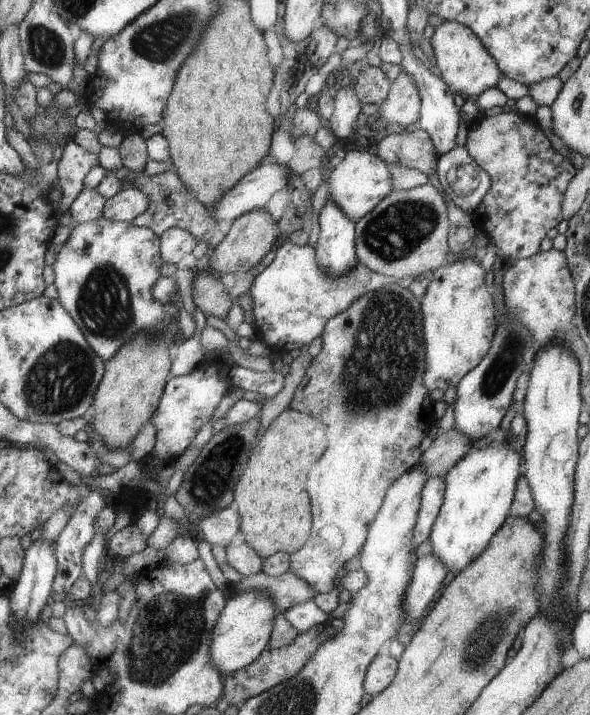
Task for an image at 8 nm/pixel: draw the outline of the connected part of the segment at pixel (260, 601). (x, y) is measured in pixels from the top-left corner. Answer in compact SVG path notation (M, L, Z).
M241 592L241 594L231 595L228 605L223 608L216 625L213 626L212 643L209 646L212 665L222 677L244 669L267 648L276 614L276 603L267 594Z

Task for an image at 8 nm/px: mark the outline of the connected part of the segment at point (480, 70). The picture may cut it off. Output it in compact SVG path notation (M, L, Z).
M440 21L431 38L428 39L433 48L435 64L441 74L441 80L450 90L459 91L468 98L480 96L485 90L497 86L501 72L483 44L467 26L454 21Z

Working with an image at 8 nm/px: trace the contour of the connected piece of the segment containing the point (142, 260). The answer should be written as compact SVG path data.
M101 217L93 222L74 225L69 238L55 256L52 265L55 279L52 286L57 291L56 299L75 320L88 346L105 361L112 358L129 338L136 337L141 330L157 332L169 325L173 305L161 304L152 296L152 287L161 276L159 252L160 239L149 228L132 226L129 221L111 221Z

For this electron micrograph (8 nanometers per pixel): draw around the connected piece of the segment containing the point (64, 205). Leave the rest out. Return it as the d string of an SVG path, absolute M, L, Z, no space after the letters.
M71 140L66 143L57 162L56 182L61 187L62 198L57 206L57 216L67 212L71 202L81 192L82 180L98 164L98 154L83 150Z

